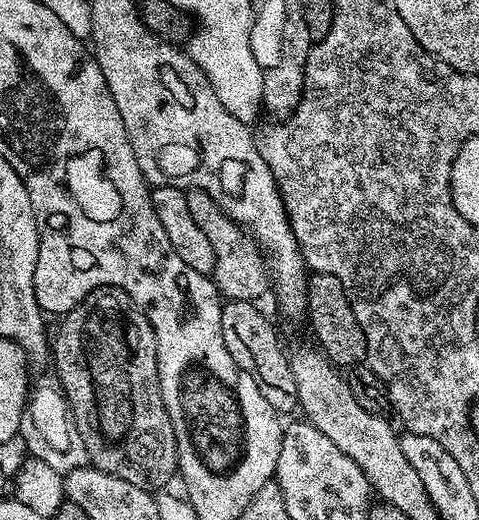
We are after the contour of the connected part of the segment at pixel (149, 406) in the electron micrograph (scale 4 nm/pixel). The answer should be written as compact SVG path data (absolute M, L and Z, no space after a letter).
M101 286L98 290L90 291L90 295L77 302L67 314L61 315L58 331L52 334L52 362L54 358L54 370L58 373L57 385L66 399L66 404L74 427L80 432L84 440L84 448L97 470L108 472L120 480L128 480L128 484L136 484L142 490L153 491L154 486L162 486L170 477L178 474L178 445L176 444L176 432L172 428L172 420L168 416L168 408L164 408L164 396L160 392L160 380L158 379L158 349L156 348L156 336L152 324L146 319L145 314L135 306L118 286Z

